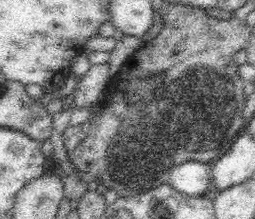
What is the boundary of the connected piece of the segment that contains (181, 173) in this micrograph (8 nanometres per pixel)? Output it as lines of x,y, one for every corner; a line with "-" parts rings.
184,162
176,165
170,172
169,183
172,188
187,196
204,196
212,191
211,164

